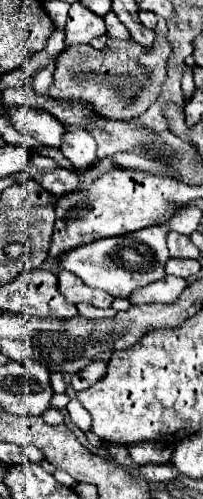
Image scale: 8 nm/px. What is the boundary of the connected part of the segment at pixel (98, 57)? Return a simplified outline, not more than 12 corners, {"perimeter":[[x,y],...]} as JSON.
{"perimeter":[[132,39],[58,57],[56,99],[130,121],[156,101],[170,43]]}

